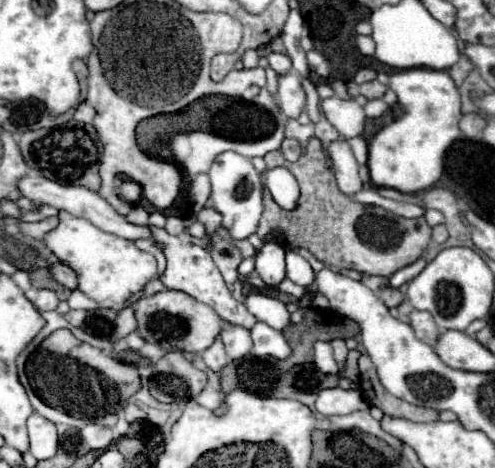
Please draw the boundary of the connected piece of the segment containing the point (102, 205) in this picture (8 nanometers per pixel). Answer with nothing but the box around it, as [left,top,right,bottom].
[19,177,151,239]

